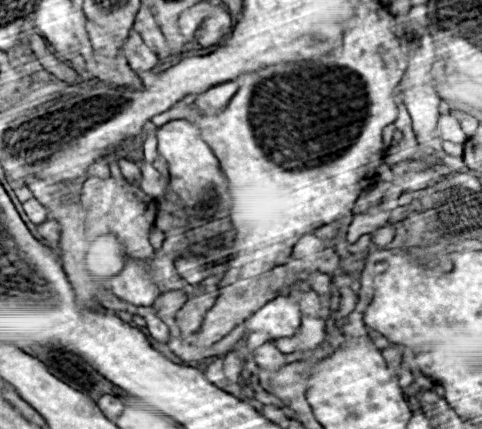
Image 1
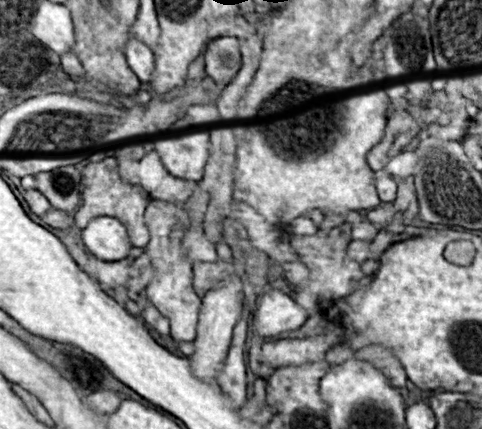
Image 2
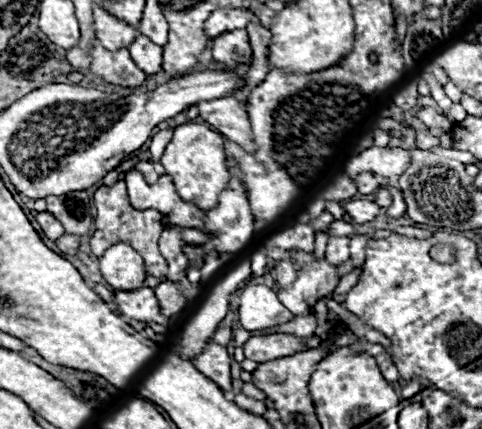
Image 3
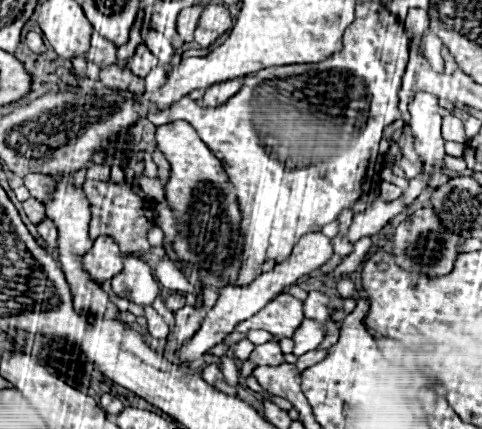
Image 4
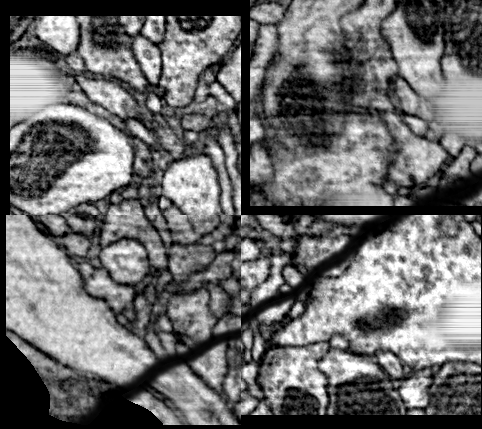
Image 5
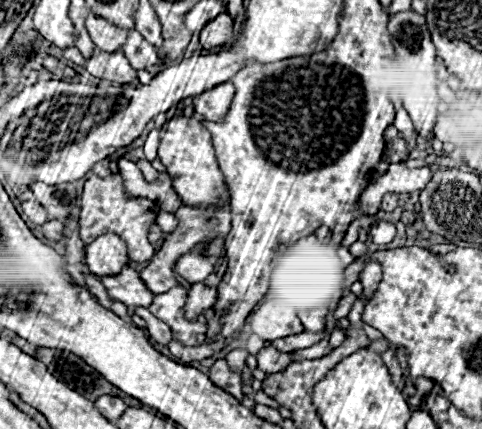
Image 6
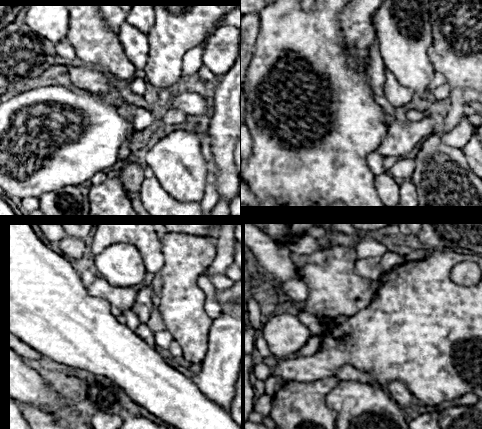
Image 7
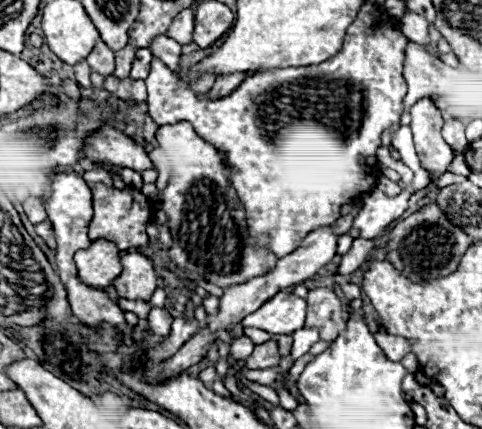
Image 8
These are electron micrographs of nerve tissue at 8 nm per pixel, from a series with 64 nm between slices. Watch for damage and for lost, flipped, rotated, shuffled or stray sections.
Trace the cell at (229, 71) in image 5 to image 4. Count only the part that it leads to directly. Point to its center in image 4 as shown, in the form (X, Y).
(215, 19)

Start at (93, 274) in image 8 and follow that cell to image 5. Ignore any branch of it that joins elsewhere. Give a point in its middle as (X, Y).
(125, 260)

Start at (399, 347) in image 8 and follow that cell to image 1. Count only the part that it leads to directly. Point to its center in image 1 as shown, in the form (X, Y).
(393, 358)

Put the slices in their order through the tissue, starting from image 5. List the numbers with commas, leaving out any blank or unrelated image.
5, 7, 2, 3, 6, 1, 4, 8

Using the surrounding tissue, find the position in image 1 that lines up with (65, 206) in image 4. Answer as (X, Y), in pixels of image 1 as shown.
(65, 206)

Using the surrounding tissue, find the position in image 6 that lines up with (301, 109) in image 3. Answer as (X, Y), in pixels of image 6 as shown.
(277, 88)

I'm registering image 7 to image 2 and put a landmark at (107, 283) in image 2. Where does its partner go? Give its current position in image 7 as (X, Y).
(118, 307)

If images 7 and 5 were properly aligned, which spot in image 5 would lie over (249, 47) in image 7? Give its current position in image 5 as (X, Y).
(262, 56)

